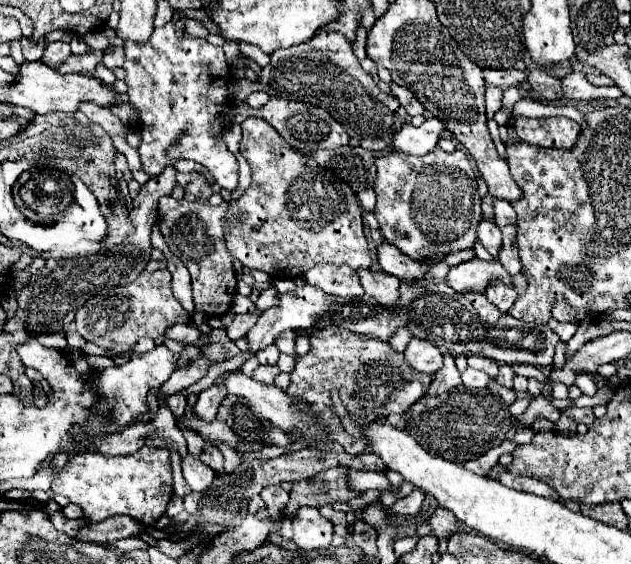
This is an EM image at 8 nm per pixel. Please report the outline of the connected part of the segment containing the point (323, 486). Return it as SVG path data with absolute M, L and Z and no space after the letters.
M338 466L328 470L322 470L314 480L316 484L310 484L308 480L300 480L294 484L290 492L290 502L284 510L284 514L296 514L300 506L322 506L332 504L336 500L352 500L358 498L360 492L354 492L348 484L348 472L350 468Z

